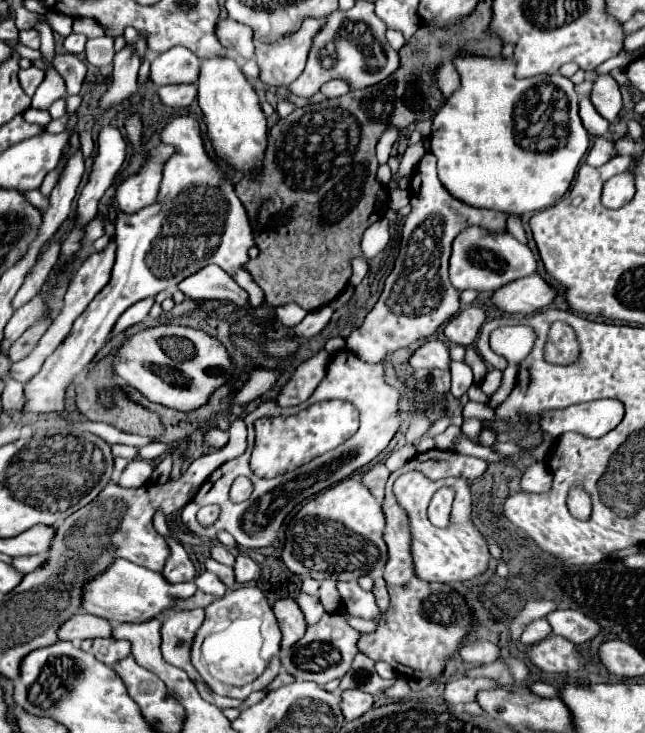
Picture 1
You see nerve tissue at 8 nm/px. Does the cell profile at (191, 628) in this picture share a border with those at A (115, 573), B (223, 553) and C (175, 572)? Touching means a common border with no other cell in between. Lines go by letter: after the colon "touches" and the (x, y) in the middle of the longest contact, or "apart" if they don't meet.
A: touches (165, 610)
B: apart
C: apart

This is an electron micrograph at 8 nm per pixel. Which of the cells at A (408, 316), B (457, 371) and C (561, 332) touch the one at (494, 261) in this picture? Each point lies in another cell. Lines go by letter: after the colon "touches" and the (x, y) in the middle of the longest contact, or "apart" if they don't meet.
A: touches (451, 249)
B: apart
C: apart

